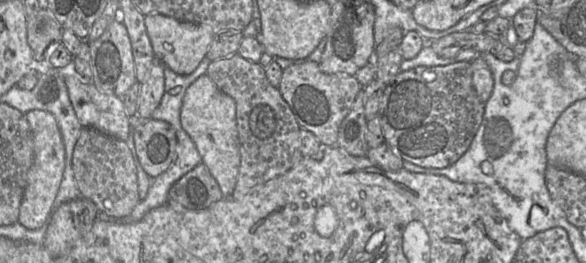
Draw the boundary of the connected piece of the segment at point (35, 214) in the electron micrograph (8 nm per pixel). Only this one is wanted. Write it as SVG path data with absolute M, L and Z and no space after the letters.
M31 110L25 116L32 132L34 160L26 175L18 221L24 227L35 230L46 222L59 191L65 169L65 146L52 113L44 110Z

